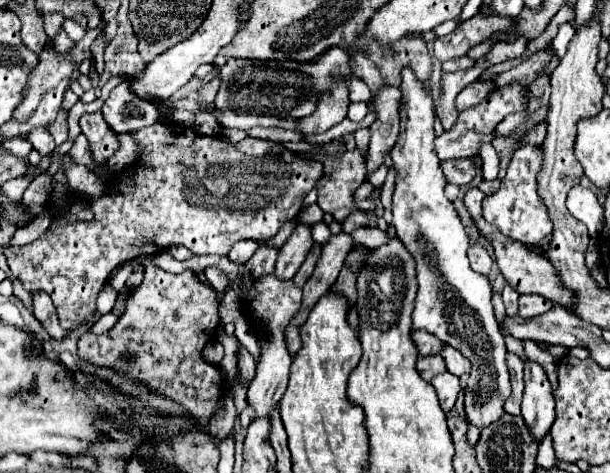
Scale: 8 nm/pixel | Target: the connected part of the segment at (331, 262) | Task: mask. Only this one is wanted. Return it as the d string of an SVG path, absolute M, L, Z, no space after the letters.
M338 233L332 235L328 239L328 243L322 249L322 255L316 263L316 269L312 273L312 277L306 281L304 285L304 297L302 297L302 307L298 311L298 315L292 319L292 323L286 329L286 341L288 341L288 351L294 355L300 349L300 325L306 321L308 313L312 311L312 307L316 305L316 301L336 283L338 273L344 265L346 259L346 251L350 251L350 247L354 247L354 239L350 233Z

